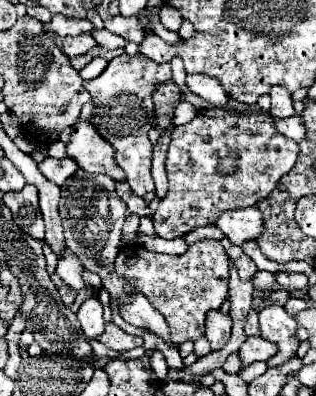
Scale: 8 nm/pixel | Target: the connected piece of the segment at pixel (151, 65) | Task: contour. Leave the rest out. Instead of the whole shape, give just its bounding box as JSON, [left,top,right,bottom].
[83,53,171,197]

